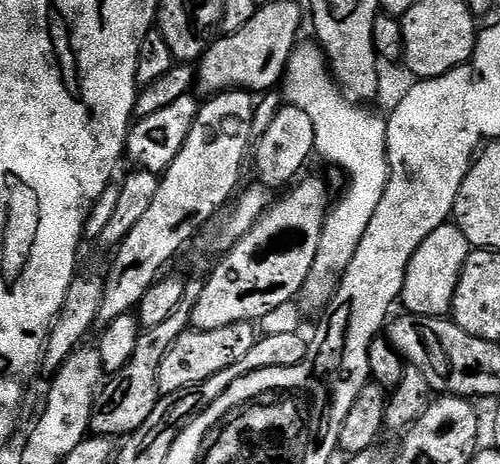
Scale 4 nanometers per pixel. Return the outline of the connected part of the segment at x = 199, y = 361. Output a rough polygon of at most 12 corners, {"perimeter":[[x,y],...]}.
{"perimeter":[[253,322],[187,329],[160,360],[159,395],[198,386],[258,343]]}

